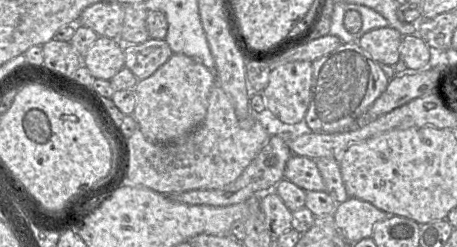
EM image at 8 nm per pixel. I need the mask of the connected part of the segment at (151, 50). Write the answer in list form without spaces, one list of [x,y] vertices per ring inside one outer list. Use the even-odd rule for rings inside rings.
[[[149,38],[140,44],[124,45],[125,67],[131,70],[138,80],[151,76],[172,54],[165,39]]]

